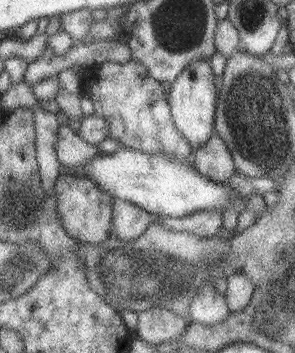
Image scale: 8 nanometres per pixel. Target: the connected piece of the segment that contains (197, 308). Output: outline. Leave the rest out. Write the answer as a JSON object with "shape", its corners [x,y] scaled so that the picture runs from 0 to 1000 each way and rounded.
{"shape":[[[695,796],[634,864],[641,907],[681,921],[749,915],[776,892],[759,839],[736,833],[729,805]]]}

